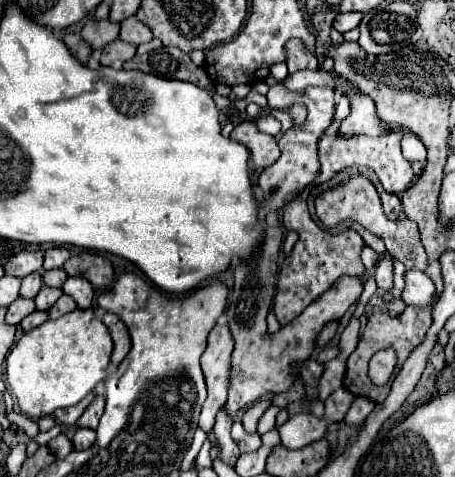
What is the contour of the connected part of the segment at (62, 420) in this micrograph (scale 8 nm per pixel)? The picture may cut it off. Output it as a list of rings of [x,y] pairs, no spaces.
[[[92,391],[88,397],[84,397],[84,401],[80,401],[80,405],[72,405],[72,407],[68,407],[68,409],[56,409],[54,419],[56,419],[60,425],[74,425],[94,397],[96,397],[96,393]]]

